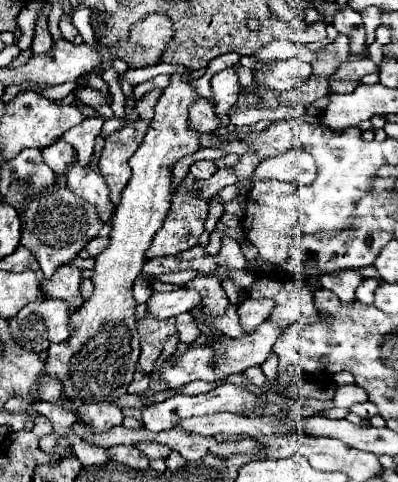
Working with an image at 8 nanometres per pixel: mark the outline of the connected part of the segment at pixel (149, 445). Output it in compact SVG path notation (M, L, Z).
M140 442L140 444L136 444L136 448L140 448L150 460L156 460L156 458L168 458L170 452L172 452L170 446L156 444L156 442Z

